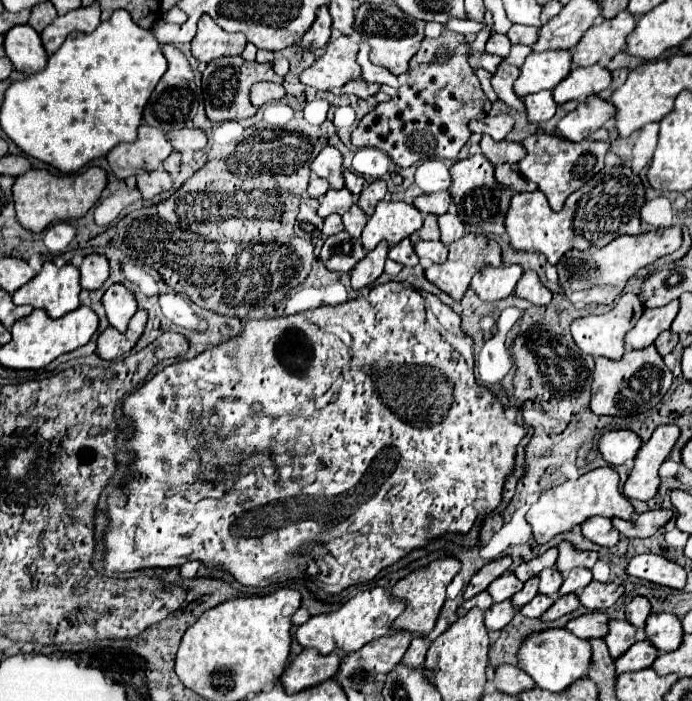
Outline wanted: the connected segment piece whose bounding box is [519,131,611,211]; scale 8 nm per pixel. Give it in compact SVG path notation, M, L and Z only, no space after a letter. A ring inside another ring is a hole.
M537 131L523 141L523 147L527 149L527 157L523 161L519 161L519 171L523 173L525 179L537 183L539 189L547 195L553 211L559 211L563 207L565 199L573 191L577 191L595 173L599 173L603 169L603 157L609 151L611 143L609 141L589 141L589 139L583 139L581 143L573 143L573 141L567 141L553 133Z

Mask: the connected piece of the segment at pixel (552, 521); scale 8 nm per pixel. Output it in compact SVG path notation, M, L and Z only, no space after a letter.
M601 467L593 469L585 475L581 475L577 481L565 481L561 485L555 485L541 493L539 501L531 505L527 511L527 521L533 527L533 537L537 543L547 543L559 533L565 533L585 521L587 517L601 515L601 517L621 517L625 521L631 521L633 507L629 499L619 491L619 475L613 467Z

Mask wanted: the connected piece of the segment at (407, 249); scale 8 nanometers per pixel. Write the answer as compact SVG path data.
M403 239L401 243L397 243L391 251L389 251L389 259L401 263L401 265L407 265L407 267L415 267L419 263L415 251L413 251L413 245L409 239Z

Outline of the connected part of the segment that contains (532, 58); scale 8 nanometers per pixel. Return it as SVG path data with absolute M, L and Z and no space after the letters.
M555 49L543 53L531 53L515 81L515 93L529 95L543 89L553 89L571 73L573 49Z

